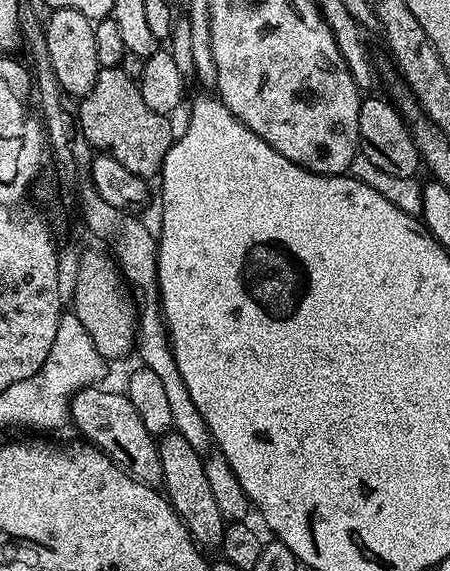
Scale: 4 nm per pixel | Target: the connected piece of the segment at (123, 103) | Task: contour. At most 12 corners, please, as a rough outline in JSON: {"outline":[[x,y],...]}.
{"outline":[[120,67],[101,68],[75,120],[137,177],[160,174],[175,130]]}

